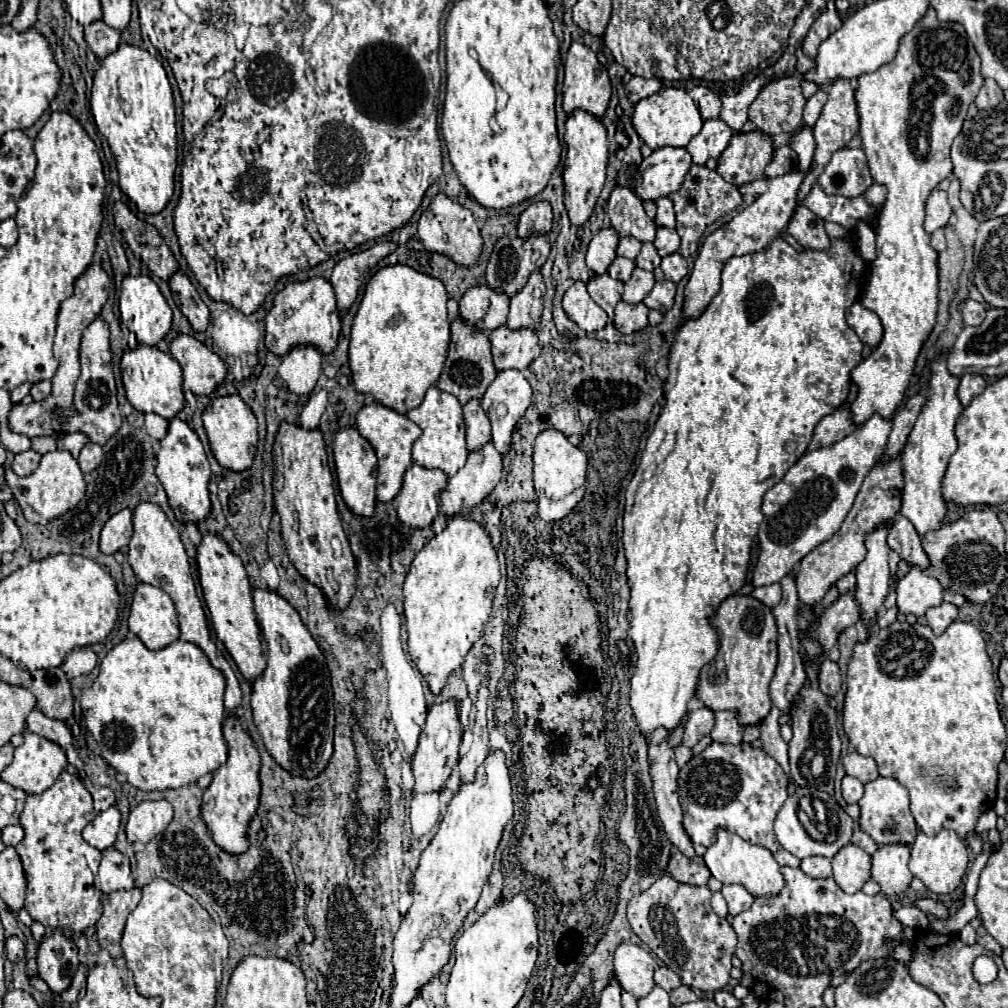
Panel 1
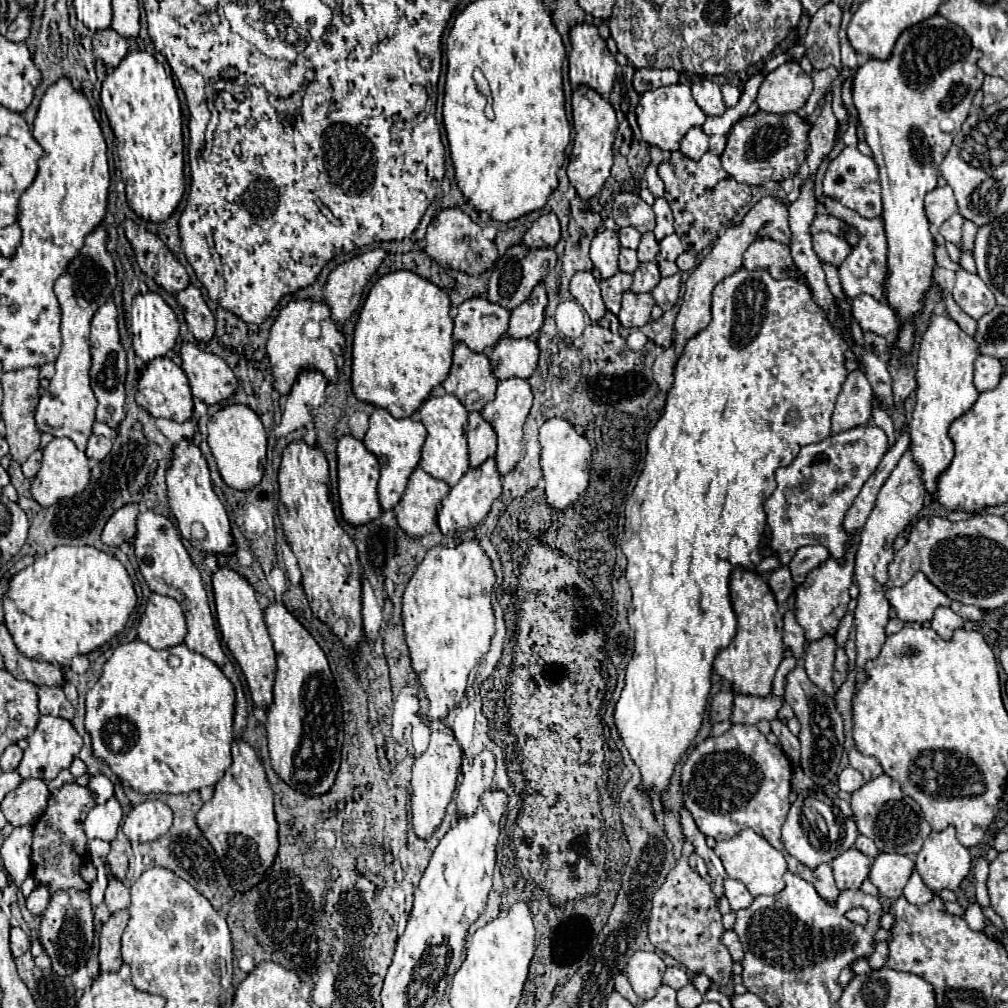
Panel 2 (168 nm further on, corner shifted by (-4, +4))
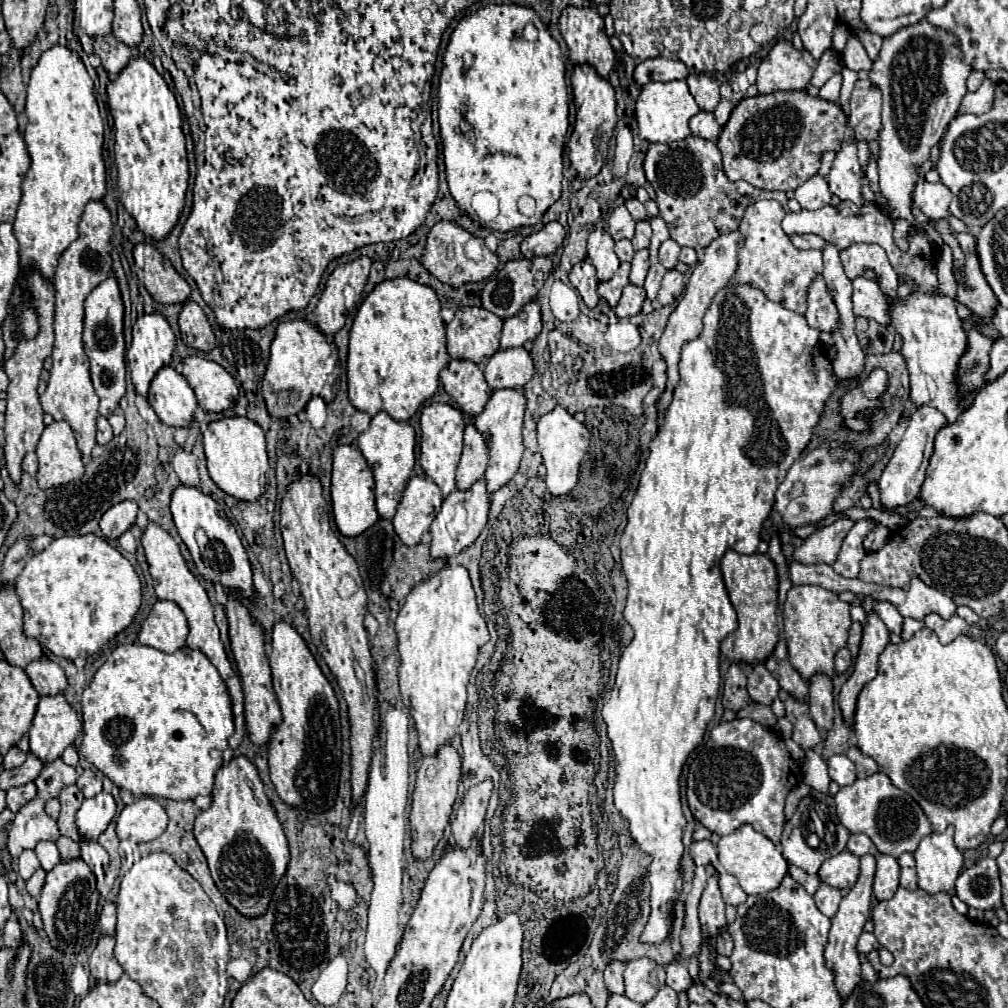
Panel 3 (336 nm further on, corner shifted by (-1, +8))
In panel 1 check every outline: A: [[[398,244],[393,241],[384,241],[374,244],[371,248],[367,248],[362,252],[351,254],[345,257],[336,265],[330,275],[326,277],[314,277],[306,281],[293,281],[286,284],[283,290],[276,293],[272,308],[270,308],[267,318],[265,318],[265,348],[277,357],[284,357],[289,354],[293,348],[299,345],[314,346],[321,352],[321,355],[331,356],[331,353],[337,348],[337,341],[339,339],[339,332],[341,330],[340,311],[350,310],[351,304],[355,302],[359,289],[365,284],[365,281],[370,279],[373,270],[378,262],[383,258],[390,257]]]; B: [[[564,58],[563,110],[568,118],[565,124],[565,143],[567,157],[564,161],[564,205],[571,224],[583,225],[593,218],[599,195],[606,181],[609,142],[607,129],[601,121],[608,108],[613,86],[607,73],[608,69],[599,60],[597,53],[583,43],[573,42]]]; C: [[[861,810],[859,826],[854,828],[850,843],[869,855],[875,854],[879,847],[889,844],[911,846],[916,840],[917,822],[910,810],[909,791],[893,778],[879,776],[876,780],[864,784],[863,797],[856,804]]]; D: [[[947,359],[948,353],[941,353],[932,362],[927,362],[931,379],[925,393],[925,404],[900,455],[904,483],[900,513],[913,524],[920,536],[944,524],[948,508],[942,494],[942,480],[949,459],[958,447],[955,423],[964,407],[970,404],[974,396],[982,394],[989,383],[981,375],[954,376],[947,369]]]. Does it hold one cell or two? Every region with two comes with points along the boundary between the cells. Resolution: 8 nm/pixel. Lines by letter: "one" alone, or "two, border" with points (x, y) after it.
A: two, border (327, 277), (334, 292), (336, 308), (339, 311)
B: two, border (568, 115), (576, 108), (579, 108), (588, 111), (599, 119)
C: two, border (858, 827), (866, 832), (879, 846)
D: two, border (960, 377), (956, 394), (964, 406)

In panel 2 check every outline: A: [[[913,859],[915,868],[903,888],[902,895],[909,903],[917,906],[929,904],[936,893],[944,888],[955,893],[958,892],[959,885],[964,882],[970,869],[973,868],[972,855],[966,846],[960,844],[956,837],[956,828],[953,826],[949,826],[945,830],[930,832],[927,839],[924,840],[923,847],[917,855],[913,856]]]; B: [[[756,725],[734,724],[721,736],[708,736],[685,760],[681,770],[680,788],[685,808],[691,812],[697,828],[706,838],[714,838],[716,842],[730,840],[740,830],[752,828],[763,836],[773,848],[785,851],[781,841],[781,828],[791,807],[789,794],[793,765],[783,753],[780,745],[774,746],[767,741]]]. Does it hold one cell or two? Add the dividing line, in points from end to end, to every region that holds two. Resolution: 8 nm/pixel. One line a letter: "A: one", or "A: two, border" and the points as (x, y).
A: two, border (914, 868), (920, 878), (935, 893)
B: one

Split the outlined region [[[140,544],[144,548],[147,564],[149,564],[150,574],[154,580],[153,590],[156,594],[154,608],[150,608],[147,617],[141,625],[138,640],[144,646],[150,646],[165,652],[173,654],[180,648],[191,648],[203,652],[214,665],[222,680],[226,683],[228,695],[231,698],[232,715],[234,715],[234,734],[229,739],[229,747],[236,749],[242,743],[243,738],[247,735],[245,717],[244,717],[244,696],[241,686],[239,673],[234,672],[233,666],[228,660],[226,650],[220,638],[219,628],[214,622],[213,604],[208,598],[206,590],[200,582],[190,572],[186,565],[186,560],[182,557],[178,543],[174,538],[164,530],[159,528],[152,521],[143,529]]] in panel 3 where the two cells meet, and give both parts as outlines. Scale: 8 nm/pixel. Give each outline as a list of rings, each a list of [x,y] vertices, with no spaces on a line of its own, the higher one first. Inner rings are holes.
[[[152,521],[143,529],[143,534],[140,539],[140,544],[144,548],[147,564],[149,564],[150,574],[154,580],[153,590],[156,594],[156,600],[169,600],[180,607],[180,610],[186,615],[189,627],[187,636],[187,648],[203,652],[214,665],[222,680],[226,683],[228,695],[231,698],[232,715],[234,715],[234,734],[229,739],[229,747],[232,750],[236,749],[242,743],[243,738],[247,735],[245,717],[244,717],[244,696],[241,686],[239,673],[234,672],[233,666],[228,660],[226,650],[220,638],[219,628],[214,622],[213,604],[208,598],[206,590],[201,586],[200,582],[190,572],[186,565],[186,560],[182,557],[178,543],[174,538],[164,530],[159,528]]]
[[[169,600],[154,602],[156,604],[152,612],[149,608],[148,616],[141,625],[137,641],[166,654],[173,654],[180,648],[187,647],[189,627],[184,612]]]

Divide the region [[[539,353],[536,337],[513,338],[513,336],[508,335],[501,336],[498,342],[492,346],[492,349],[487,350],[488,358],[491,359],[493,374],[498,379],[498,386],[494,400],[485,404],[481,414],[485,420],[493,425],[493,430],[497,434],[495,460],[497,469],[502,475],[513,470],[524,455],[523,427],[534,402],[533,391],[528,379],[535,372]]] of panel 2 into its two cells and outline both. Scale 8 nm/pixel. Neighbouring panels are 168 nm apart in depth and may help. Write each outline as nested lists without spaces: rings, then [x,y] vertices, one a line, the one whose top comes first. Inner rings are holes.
[[[508,335],[501,336],[492,349],[487,350],[498,381],[512,377],[529,379],[535,372],[539,353],[536,337],[513,338]]]
[[[512,377],[498,381],[494,400],[490,400],[483,408],[481,414],[493,425],[497,434],[497,448],[495,460],[497,469],[502,475],[508,474],[515,465],[520,462],[524,455],[524,444],[522,443],[523,427],[534,402],[533,391],[528,379]]]

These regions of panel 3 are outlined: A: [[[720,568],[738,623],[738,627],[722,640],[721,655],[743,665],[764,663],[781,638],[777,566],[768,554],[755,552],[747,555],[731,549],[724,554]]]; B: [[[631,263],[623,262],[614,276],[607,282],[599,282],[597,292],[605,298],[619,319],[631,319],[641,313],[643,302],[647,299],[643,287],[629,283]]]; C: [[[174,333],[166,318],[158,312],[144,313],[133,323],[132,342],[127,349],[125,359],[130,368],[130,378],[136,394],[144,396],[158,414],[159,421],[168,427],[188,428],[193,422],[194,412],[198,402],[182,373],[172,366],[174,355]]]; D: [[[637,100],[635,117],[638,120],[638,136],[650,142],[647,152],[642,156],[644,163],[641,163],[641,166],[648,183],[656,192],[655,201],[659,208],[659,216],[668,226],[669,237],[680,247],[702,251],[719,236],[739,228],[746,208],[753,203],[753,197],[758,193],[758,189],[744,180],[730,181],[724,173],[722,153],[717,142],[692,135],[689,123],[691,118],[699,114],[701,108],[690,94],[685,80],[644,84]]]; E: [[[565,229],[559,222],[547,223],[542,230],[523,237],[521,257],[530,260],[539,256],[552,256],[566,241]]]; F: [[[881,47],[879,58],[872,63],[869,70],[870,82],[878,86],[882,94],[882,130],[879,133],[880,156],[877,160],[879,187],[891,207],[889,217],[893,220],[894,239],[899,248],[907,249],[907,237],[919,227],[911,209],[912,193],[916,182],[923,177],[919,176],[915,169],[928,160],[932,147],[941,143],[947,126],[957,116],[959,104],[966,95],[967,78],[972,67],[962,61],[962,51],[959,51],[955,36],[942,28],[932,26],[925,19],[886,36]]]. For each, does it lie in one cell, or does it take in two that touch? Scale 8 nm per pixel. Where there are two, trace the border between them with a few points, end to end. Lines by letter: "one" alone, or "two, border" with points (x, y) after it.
A: one
B: two, border (628, 282), (622, 289), (617, 304), (612, 308)
C: two, border (171, 365), (164, 365), (153, 376), (149, 384), (147, 399)
D: two, border (691, 135), (667, 144), (661, 142), (650, 143)
E: one
F: one

